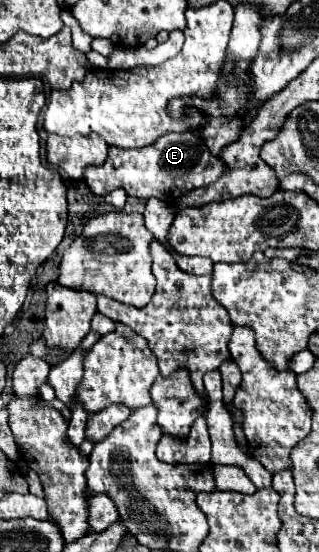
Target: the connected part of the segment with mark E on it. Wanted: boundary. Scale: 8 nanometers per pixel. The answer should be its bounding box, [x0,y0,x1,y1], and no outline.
[83,131,225,201]

